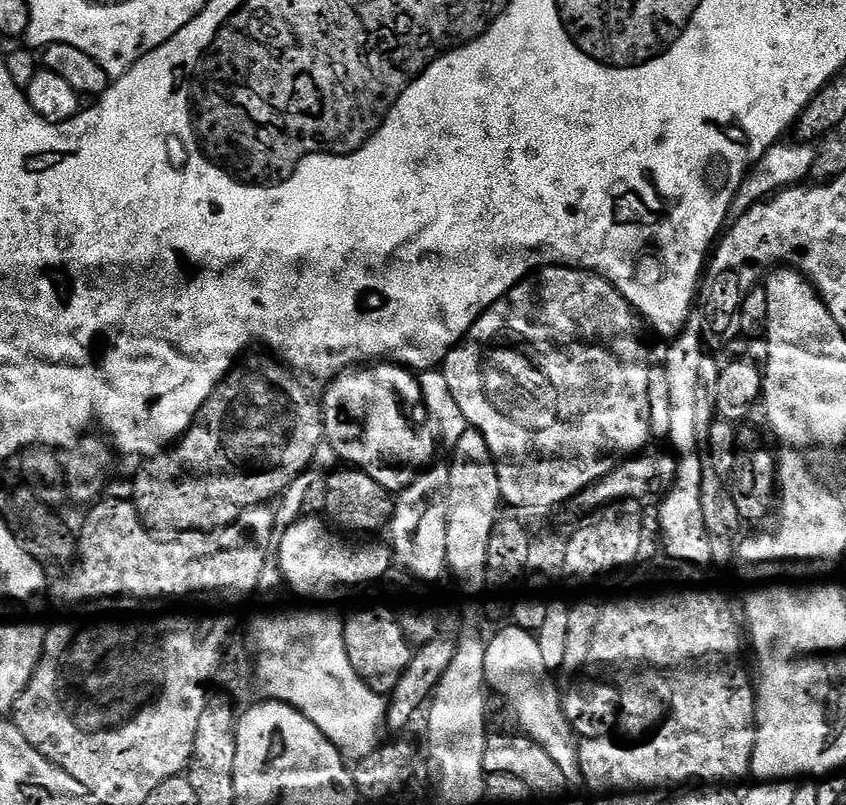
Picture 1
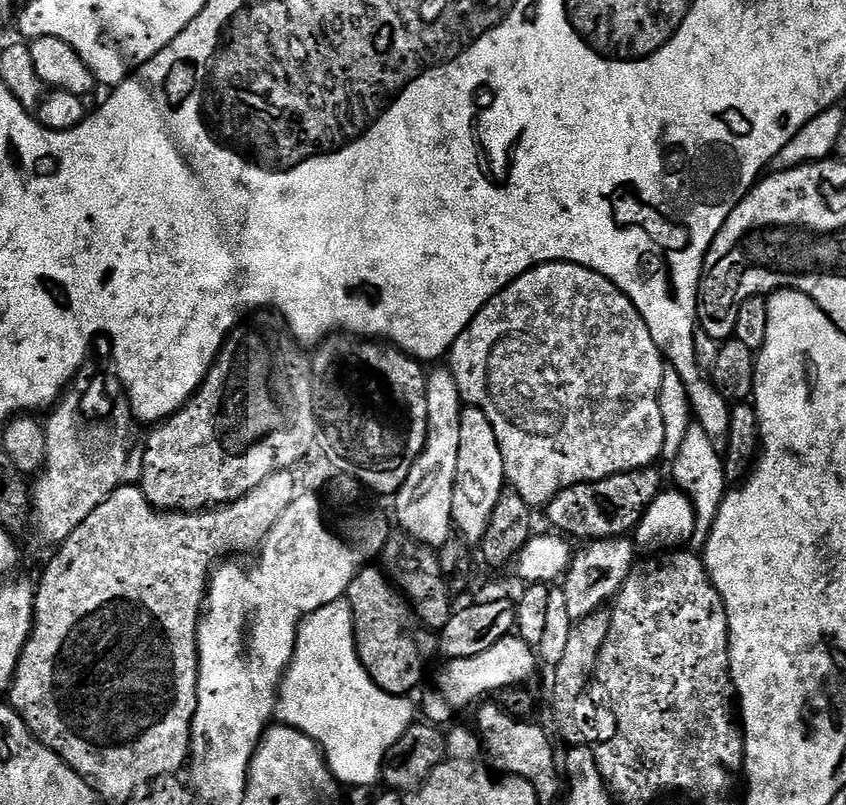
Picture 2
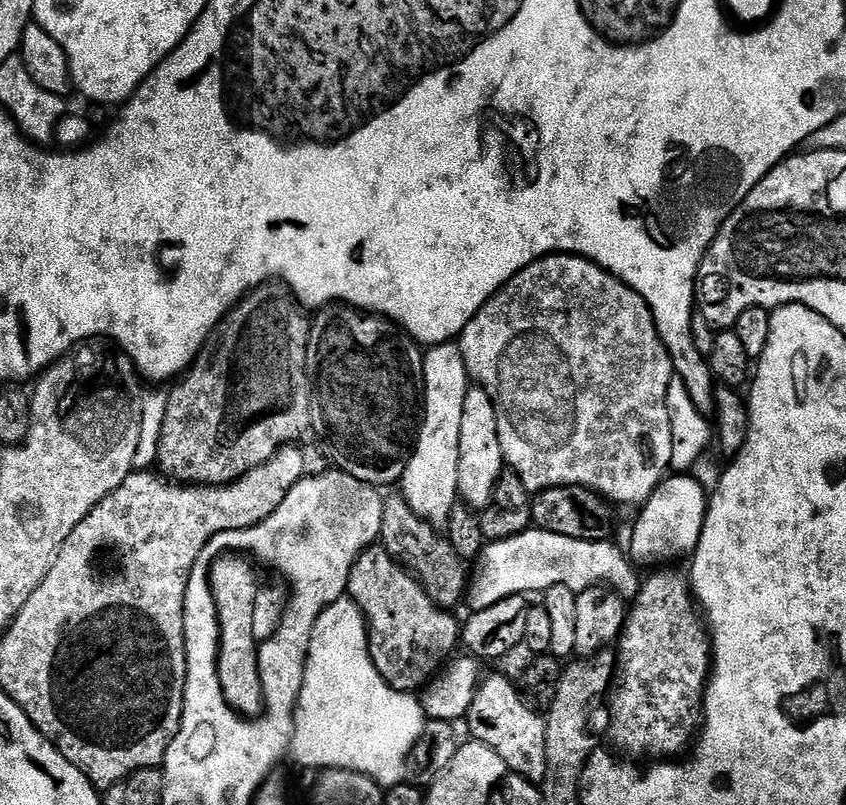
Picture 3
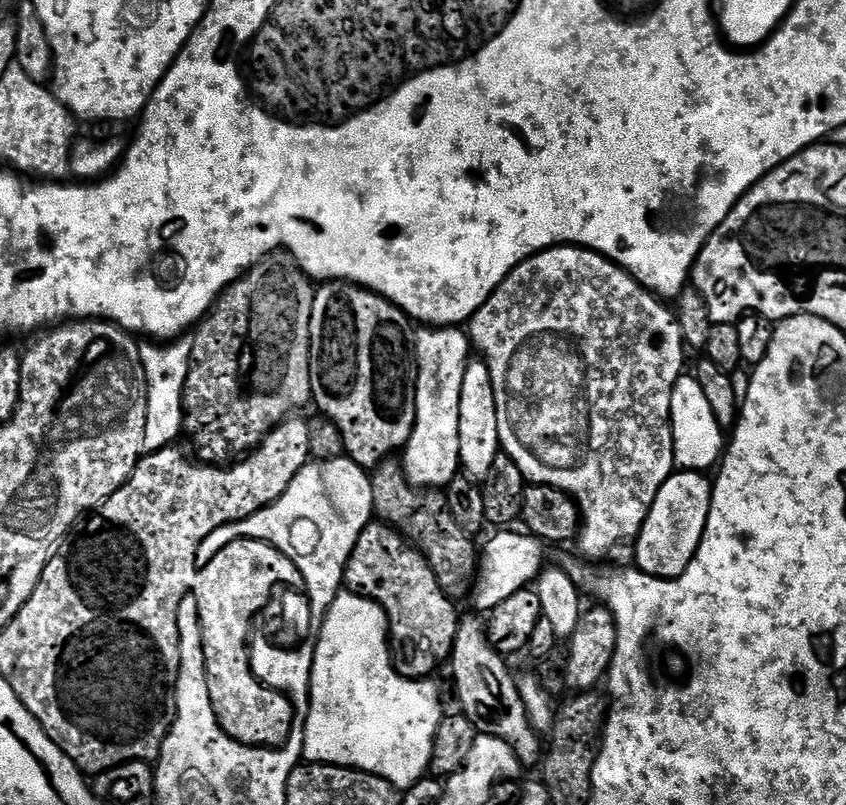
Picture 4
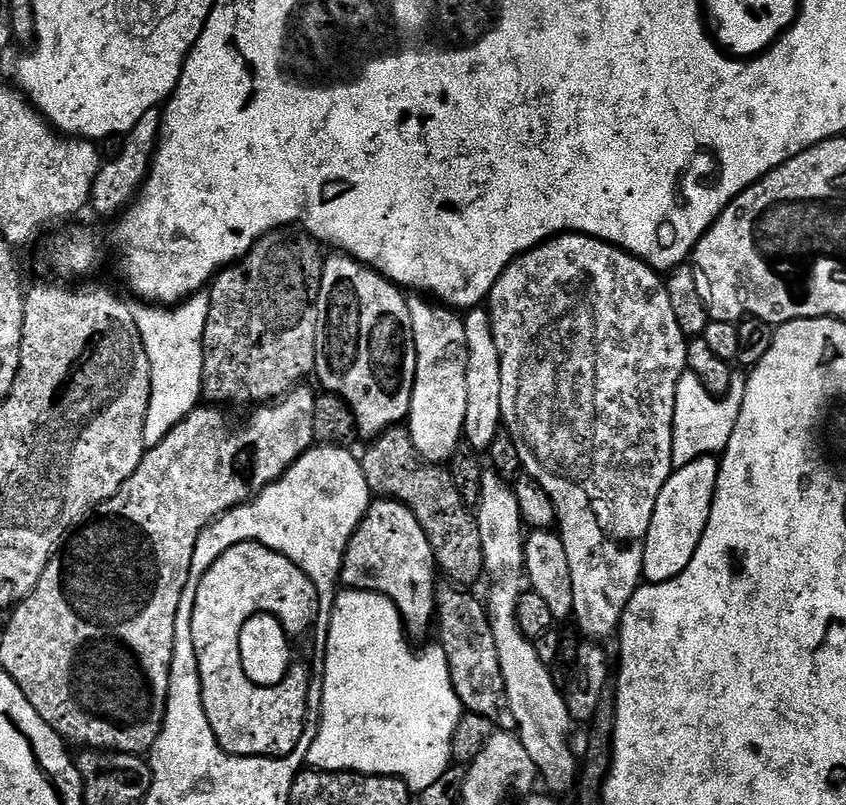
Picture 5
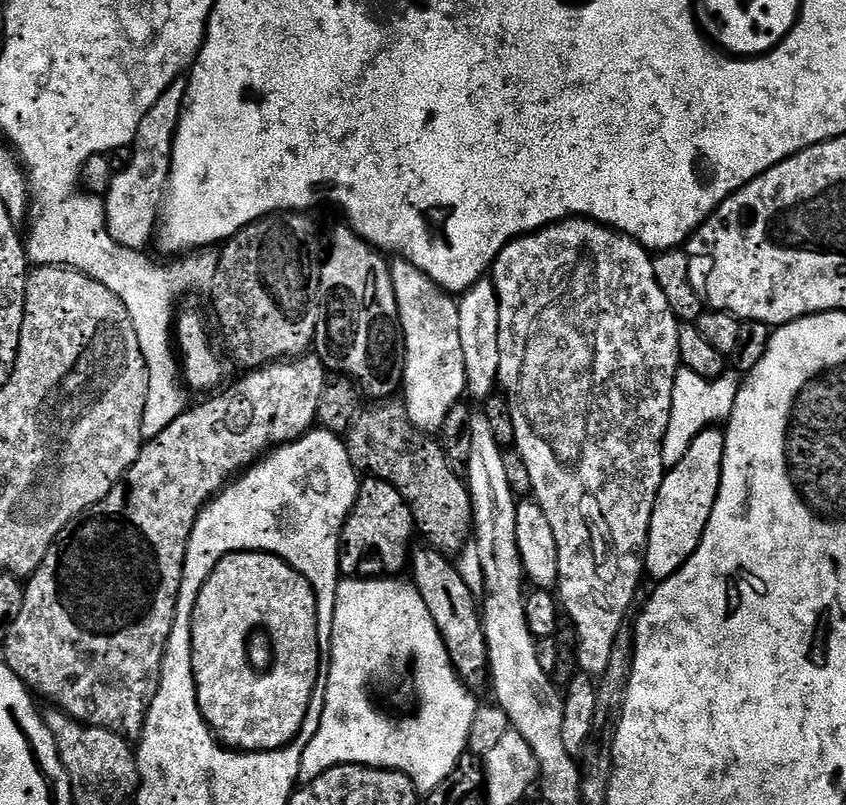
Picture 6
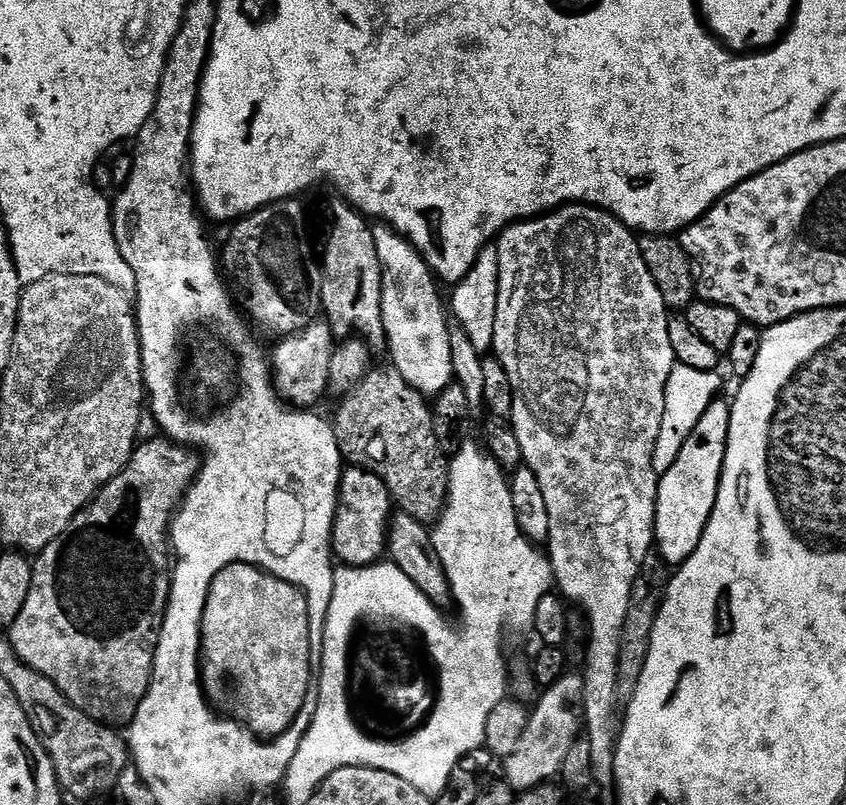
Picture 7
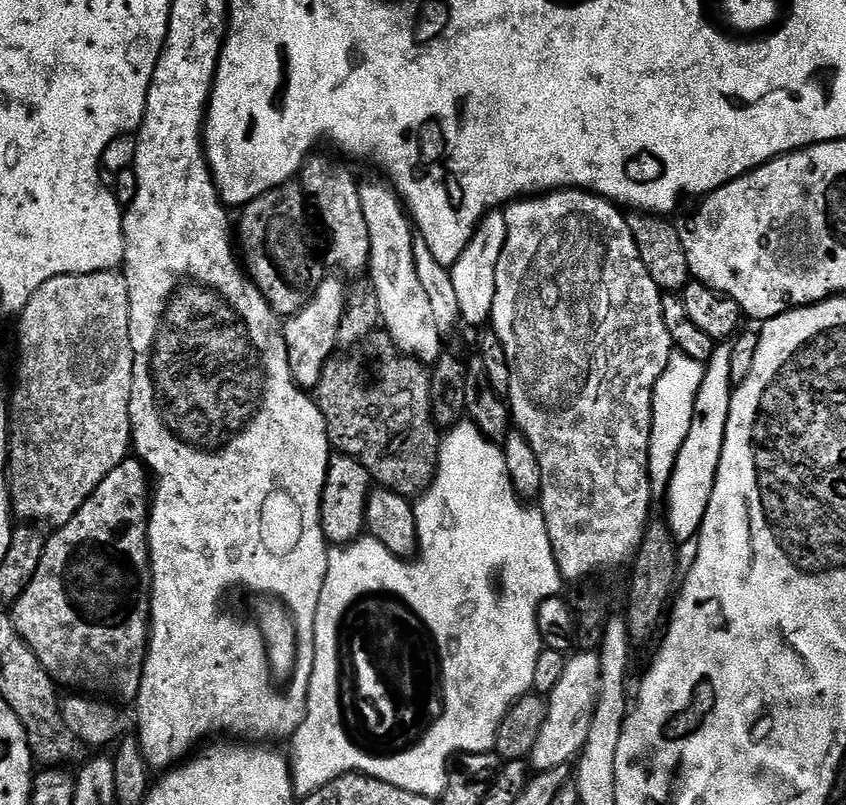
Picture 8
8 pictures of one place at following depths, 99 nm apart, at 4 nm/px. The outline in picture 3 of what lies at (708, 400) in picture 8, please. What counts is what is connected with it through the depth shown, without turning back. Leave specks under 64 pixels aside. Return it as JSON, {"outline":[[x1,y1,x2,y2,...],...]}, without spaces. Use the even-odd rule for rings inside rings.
{"outline":[[674,474,662,480,639,511,641,514,628,545,631,559,637,565,646,564,652,568,695,553,704,529,707,501,707,491,690,474]]}

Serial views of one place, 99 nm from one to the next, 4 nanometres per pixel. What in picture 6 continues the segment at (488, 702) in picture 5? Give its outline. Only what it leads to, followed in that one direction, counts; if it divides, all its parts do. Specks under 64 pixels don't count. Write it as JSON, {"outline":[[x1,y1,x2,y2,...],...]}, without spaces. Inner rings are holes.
{"outline":[[427,546,413,547,410,553,411,572,411,583,416,585,418,594,422,594,422,602,426,610,430,610,430,618,434,618,438,626,457,676,469,689,487,689,490,684,487,638,483,632,483,618,477,593,472,592,470,586,466,586,459,567,449,557]]}

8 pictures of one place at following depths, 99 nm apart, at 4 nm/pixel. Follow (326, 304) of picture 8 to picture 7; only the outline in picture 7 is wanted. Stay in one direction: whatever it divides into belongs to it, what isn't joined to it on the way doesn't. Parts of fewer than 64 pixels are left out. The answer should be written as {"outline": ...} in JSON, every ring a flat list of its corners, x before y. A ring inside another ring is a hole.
{"outline":[[313,322,292,336,285,336,280,345,270,352,270,367,274,388,281,401,300,410,308,410,320,399,325,399,330,378,330,362,334,351,334,337,327,322]]}

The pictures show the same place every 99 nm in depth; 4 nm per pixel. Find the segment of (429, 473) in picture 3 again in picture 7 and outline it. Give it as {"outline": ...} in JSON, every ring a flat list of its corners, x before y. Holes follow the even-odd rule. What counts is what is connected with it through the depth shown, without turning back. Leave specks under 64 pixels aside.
{"outline":[[380,222,372,228,374,234,374,250,378,250,378,262,384,271,382,282,382,318,384,319,384,334,386,345,392,351,392,360,395,371,406,378,406,382,415,392,425,398,435,398,445,392,453,383,455,368,451,354,451,327,450,316,446,311,446,300,440,297,436,289,437,277,428,263,407,238,395,232,387,224]]}

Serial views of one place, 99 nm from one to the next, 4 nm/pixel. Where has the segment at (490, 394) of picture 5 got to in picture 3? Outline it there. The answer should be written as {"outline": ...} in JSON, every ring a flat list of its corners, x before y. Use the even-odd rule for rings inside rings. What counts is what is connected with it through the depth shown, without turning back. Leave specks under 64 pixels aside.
{"outline":[[479,386,469,387,466,406,462,406,462,434,460,435,460,461,458,462,459,499,473,510,487,508,494,498,494,486,506,471,502,442,498,442,498,414,490,394]]}

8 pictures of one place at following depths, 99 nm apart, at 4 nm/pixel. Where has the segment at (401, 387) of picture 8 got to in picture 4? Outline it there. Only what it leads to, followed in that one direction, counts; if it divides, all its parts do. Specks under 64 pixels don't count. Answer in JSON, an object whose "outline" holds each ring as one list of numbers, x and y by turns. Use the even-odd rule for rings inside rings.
{"outline":[[396,458,383,460,378,467,371,469,370,475,374,494,373,513,415,544,426,562,430,562,430,570,434,570,434,578,438,578,438,586,442,586,446,595,454,601,463,601,463,596,477,587,478,544,476,548,476,540,464,533,455,522,445,493,411,484,403,463]]}

